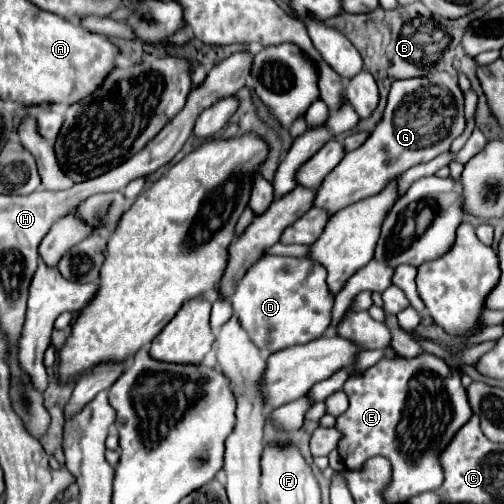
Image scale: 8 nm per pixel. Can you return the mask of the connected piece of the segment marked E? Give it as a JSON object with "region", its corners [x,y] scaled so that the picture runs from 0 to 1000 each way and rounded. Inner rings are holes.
{"region":[[[837,698],[821,710],[786,702],[782,710],[758,710],[714,746],[694,746],[683,762],[683,778],[694,790],[694,810],[667,829],[667,849],[679,861],[671,897],[687,929],[702,933],[738,905],[766,905],[782,933],[774,976],[790,984],[806,980],[810,996],[813,984],[869,972],[877,960],[869,901],[937,825],[913,738],[853,698]],[[802,817],[806,861],[798,865],[806,865],[806,897],[798,897],[790,869]]]}

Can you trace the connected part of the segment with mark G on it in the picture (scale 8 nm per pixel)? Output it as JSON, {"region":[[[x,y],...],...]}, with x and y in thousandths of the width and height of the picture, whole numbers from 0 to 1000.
{"region":[[[869,143],[841,155],[786,159],[758,242],[714,294],[690,302],[643,353],[627,377],[623,409],[663,425],[710,397],[750,385],[778,353],[802,345],[810,333],[889,302],[893,286],[921,262],[921,250],[921,190],[893,147]]]}

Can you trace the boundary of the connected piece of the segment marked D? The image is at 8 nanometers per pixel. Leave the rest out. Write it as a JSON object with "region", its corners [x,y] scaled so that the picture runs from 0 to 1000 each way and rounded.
{"region":[[[520,504],[512,520],[492,532],[456,599],[500,679],[520,698],[552,698],[647,663],[659,639],[663,583],[647,563],[639,524],[627,524],[627,516],[611,508],[583,512]]]}

